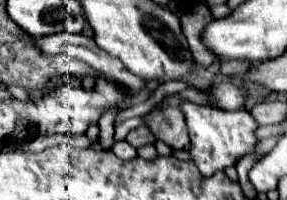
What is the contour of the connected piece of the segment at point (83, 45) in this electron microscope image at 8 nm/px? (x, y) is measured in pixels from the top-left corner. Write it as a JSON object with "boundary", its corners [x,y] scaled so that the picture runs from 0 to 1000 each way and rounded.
{"boundary":[[[213,160],[213,170],[178,170],[157,190],[122,200],[122,220],[164,260],[164,270],[233,270],[247,290],[289,300],[310,330],[324,330],[338,360],[387,380],[436,430],[449,430],[463,460],[491,460],[505,440],[505,410],[484,410],[408,290],[387,290],[366,250],[352,250],[324,190],[296,170],[247,170],[247,160]]]}

